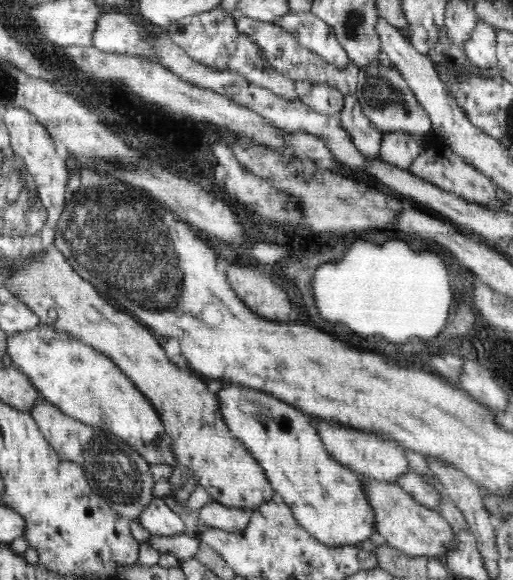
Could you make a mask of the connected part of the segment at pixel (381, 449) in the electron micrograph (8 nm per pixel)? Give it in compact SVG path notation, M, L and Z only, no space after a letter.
M312 417L312 423L316 425L318 435L320 435L320 439L322 439L322 443L324 443L324 447L326 447L326 451L331 455L331 458L350 468L356 474L373 478L378 482L396 483L402 474L410 472L405 451L395 442L382 440L375 434L346 428L341 424L321 420L321 418Z

